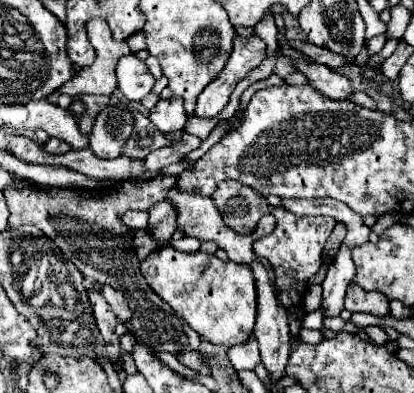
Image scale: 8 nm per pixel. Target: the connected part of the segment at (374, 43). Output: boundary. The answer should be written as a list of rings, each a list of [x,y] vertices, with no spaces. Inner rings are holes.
[[[386,32],[379,34],[369,40],[365,40],[369,49],[369,59],[367,60],[365,66],[363,67],[363,70],[367,67],[369,60],[384,47],[386,41],[387,41]]]

